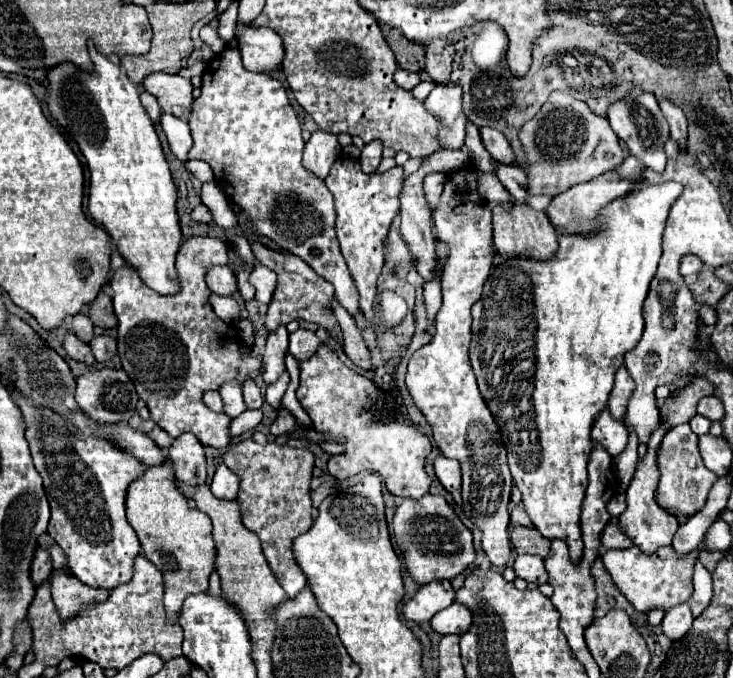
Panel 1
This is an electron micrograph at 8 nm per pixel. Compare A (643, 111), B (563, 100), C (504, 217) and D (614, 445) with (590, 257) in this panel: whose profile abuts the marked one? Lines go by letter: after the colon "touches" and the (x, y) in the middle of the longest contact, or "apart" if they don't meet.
A: touches (638, 157)
B: touches (619, 162)
C: touches (536, 257)
D: touches (592, 425)

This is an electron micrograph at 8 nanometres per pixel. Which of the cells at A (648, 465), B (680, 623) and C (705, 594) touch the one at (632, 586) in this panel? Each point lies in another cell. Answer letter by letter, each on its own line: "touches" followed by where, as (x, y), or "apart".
A: touches (649, 553)
B: touches (676, 605)
C: touches (691, 578)

